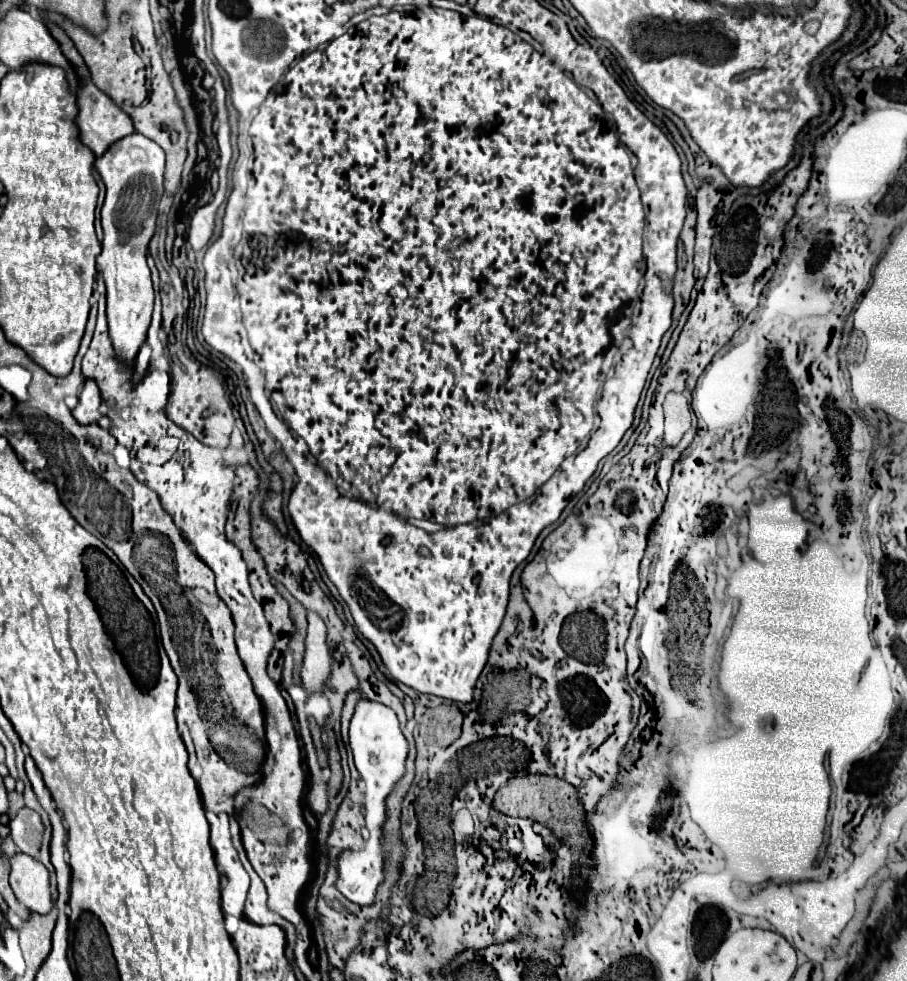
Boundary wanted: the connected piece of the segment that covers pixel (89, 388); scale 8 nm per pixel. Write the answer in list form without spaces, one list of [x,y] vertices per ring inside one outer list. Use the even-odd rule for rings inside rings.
[[[85,380],[83,390],[79,394],[79,404],[73,410],[73,416],[81,422],[81,424],[95,424],[101,418],[99,406],[101,406],[103,398],[101,398],[101,390],[97,386],[95,380]]]

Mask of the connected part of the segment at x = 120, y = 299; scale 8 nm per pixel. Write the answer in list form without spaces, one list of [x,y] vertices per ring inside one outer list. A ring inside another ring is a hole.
[[[133,132],[113,142],[103,156],[95,158],[93,166],[107,188],[107,196],[101,208],[103,250],[97,258],[97,266],[101,268],[101,276],[107,288],[109,338],[115,350],[115,358],[129,368],[135,364],[151,324],[153,286],[149,266],[145,262],[145,252],[155,232],[157,204],[163,194],[165,152],[153,140]]]

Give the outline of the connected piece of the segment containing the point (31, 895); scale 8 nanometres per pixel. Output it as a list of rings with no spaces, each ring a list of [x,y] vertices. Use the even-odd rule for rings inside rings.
[[[13,854],[7,858],[11,866],[11,888],[17,900],[31,912],[47,914],[53,906],[49,890],[49,872],[33,856]]]

